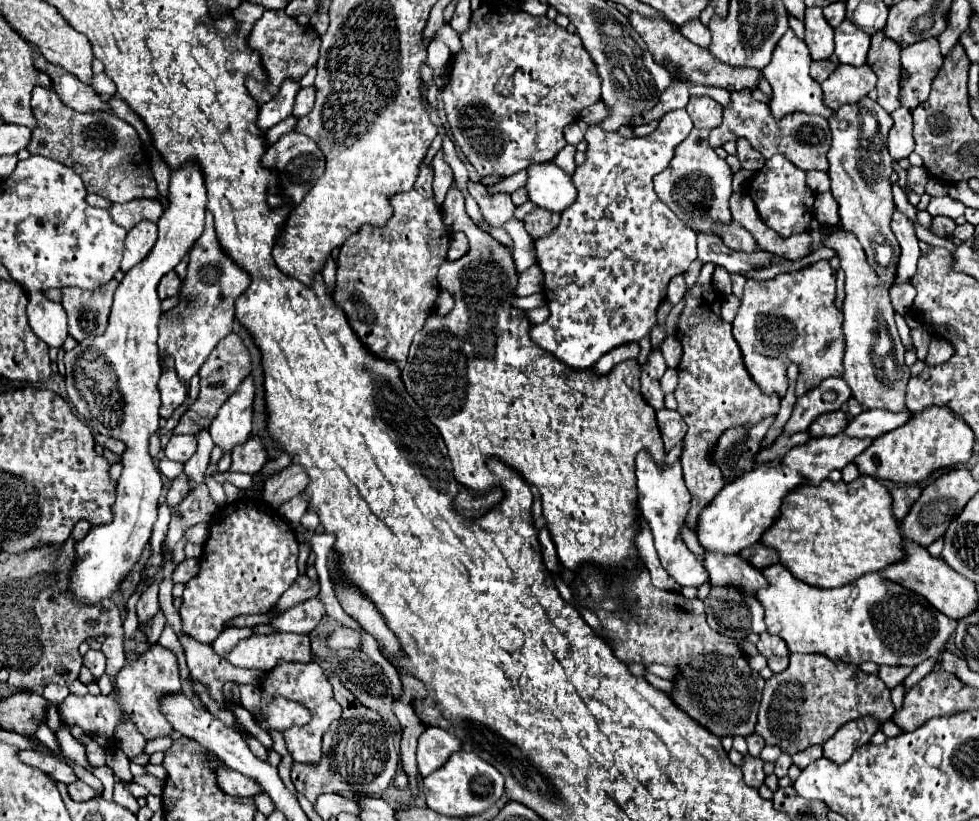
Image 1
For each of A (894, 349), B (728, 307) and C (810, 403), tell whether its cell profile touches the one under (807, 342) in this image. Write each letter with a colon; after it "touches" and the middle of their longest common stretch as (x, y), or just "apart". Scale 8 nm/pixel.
A: touches (844, 342)
B: touches (737, 311)
C: touches (818, 385)

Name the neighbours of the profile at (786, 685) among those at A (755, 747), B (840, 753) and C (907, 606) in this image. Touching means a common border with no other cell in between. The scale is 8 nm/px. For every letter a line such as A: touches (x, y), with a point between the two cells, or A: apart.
A: touches (761, 736)
B: touches (851, 721)
C: touches (825, 656)

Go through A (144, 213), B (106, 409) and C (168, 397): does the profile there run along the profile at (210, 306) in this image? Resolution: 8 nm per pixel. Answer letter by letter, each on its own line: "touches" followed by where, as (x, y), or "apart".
A: apart
B: touches (157, 335)
C: touches (178, 376)

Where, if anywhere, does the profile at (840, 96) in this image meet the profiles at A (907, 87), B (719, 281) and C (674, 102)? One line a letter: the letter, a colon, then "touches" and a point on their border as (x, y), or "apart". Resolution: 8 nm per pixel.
A: apart
B: apart
C: apart

